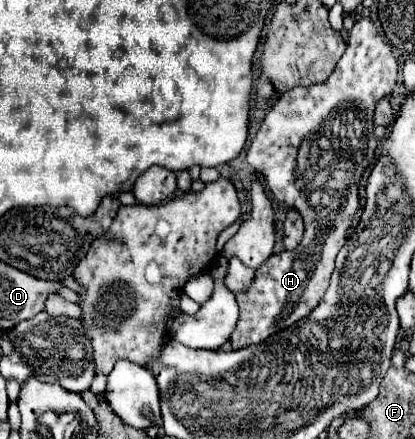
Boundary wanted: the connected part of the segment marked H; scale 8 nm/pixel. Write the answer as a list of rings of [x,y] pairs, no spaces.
[[[361,18],[351,28],[347,50],[337,62],[327,82],[311,84],[311,86],[295,86],[287,90],[281,96],[281,102],[277,102],[275,108],[271,108],[271,112],[265,116],[255,140],[247,150],[247,162],[255,170],[263,172],[265,182],[277,200],[281,200],[287,208],[293,208],[303,216],[305,236],[299,248],[295,248],[293,252],[283,250],[279,254],[273,254],[261,268],[257,268],[253,284],[245,292],[237,294],[239,320],[229,338],[233,350],[259,344],[271,334],[305,318],[325,294],[333,272],[335,256],[345,244],[349,228],[353,226],[353,216],[359,208],[357,184],[367,164],[373,164],[377,156],[379,144],[377,138],[373,136],[373,108],[377,100],[381,100],[385,94],[393,90],[397,82],[397,72],[399,72],[399,64],[387,40],[381,36],[369,18]]]

